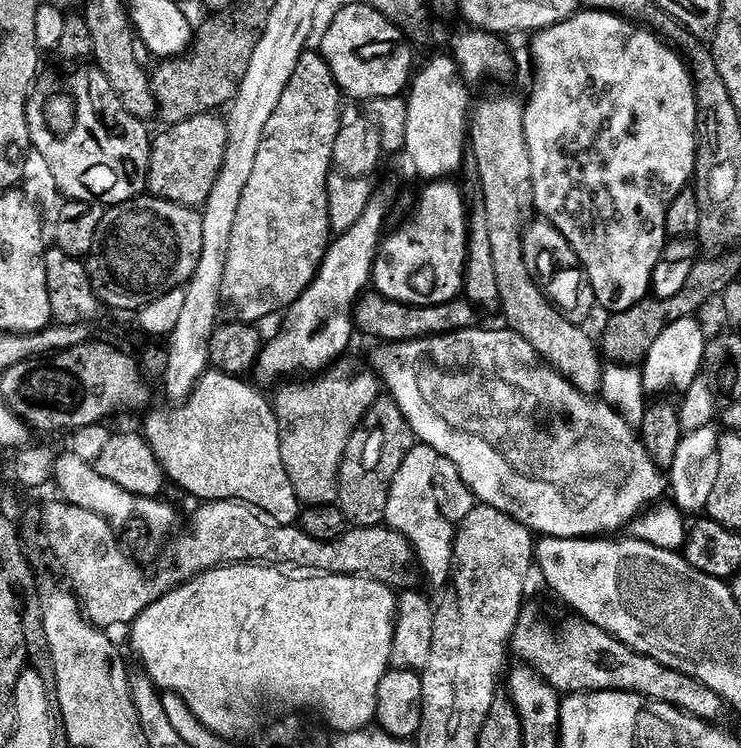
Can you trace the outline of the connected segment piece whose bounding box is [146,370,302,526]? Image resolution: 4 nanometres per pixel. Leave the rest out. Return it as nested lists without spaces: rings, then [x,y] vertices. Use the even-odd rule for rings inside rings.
[[[219,370],[206,371],[187,400],[175,409],[177,412],[173,416],[160,416],[149,426],[146,439],[154,450],[165,477],[171,483],[173,480],[182,491],[197,496],[197,501],[235,500],[253,509],[261,508],[256,510],[277,525],[292,526],[299,521],[302,505],[294,494],[294,486],[282,462],[280,427],[276,414],[269,397],[267,400],[258,389],[251,388],[246,381],[247,379]]]

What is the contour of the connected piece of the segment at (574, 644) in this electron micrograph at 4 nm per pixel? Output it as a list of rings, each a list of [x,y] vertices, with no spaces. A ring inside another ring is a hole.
[[[525,607],[520,613],[520,618],[516,624],[514,635],[514,646],[516,644],[516,656],[527,667],[537,673],[559,694],[575,694],[577,692],[633,692],[639,696],[645,696],[648,700],[657,700],[663,704],[674,706],[683,712],[689,712],[691,716],[696,716],[700,720],[709,722],[715,721],[720,708],[725,707],[725,702],[714,690],[710,690],[702,682],[690,678],[673,668],[662,666],[654,658],[646,654],[634,651],[630,646],[626,646],[616,636],[610,635],[606,630],[594,626],[582,616],[568,614],[565,620],[560,620],[557,624],[551,624],[548,620],[536,620],[534,609]]]

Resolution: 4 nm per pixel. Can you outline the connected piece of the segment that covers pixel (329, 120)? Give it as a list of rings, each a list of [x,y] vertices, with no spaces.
[[[306,50],[276,110],[264,127],[254,170],[242,192],[229,236],[222,296],[225,301],[233,300],[240,307],[241,321],[255,321],[259,312],[289,309],[319,273],[320,264],[334,236],[327,206],[327,180],[334,168],[334,142],[344,125],[341,101],[342,93],[332,81],[324,57],[317,51]]]

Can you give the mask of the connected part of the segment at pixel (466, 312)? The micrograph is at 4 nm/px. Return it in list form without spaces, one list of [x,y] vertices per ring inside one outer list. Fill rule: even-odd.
[[[368,290],[360,296],[355,305],[354,324],[359,331],[361,328],[370,339],[389,345],[406,343],[414,339],[426,339],[427,336],[461,332],[462,329],[473,327],[477,323],[475,311],[477,309],[464,298],[434,306],[414,306],[386,298],[381,292]]]

